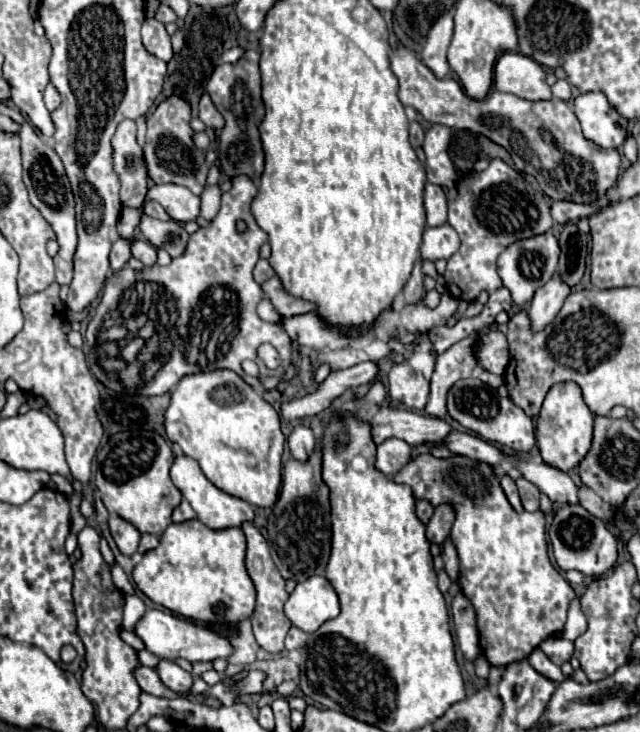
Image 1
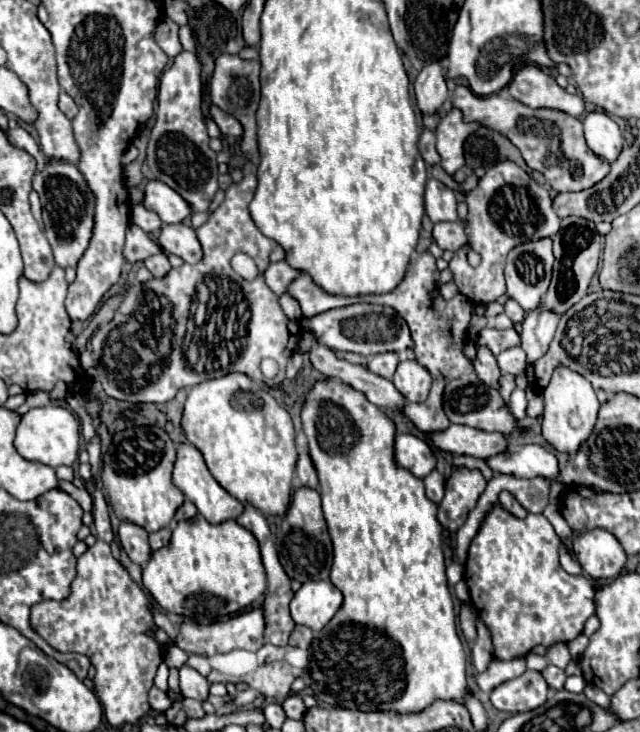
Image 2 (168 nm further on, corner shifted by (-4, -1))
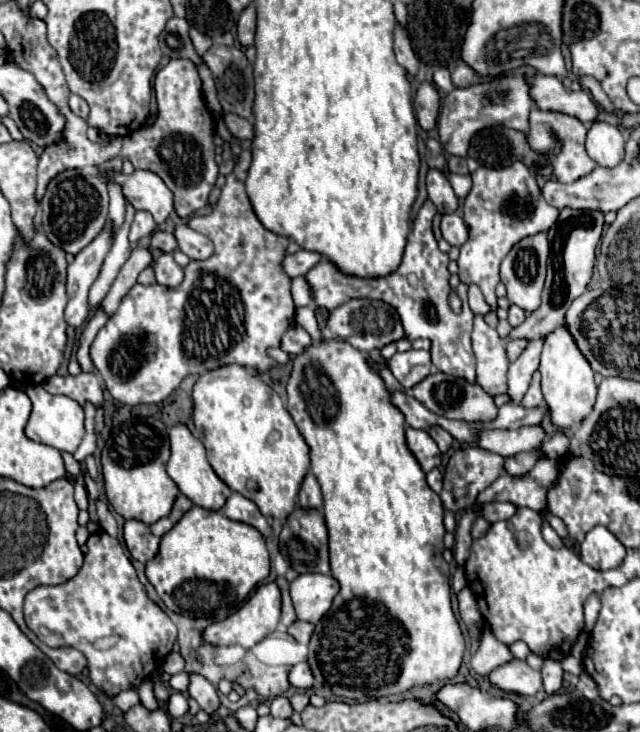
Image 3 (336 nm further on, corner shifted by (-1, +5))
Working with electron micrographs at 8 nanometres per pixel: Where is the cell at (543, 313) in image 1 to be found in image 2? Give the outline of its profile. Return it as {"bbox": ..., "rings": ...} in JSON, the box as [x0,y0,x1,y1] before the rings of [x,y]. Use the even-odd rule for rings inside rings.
{"bbox":[516,307,558,389],"rings":[[[542,307],[530,311],[522,323],[522,349],[526,351],[526,367],[516,375],[516,387],[526,389],[534,383],[534,363],[546,355],[550,341],[558,325],[558,315],[542,311]]]}

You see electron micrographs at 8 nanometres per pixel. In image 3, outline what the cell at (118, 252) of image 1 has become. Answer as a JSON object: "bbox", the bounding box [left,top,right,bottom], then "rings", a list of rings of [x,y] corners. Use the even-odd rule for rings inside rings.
{"bbox":[151,231,177,253],"rings":[[[155,231],[151,235],[151,249],[159,249],[163,253],[173,253],[177,249],[177,241],[173,237],[173,233],[167,231]]]}

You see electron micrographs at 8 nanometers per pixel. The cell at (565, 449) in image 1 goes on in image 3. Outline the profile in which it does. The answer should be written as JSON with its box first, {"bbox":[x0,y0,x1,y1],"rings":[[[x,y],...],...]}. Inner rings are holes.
{"bbox":[541,327,597,431],"rings":[[[557,327],[553,333],[545,337],[543,353],[541,353],[541,389],[543,389],[543,399],[549,407],[551,423],[559,431],[567,431],[571,427],[577,427],[587,413],[591,413],[597,397],[597,385],[593,381],[593,369],[577,349],[571,333],[567,327]]]}

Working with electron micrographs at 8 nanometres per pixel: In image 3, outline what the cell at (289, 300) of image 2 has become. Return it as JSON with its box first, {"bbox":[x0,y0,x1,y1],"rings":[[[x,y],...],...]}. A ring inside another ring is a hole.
{"bbox":[291,277,313,307],"rings":[[[295,277],[291,281],[291,295],[293,295],[293,301],[295,301],[297,307],[313,305],[313,297],[311,297],[311,291],[309,291],[305,277]]]}

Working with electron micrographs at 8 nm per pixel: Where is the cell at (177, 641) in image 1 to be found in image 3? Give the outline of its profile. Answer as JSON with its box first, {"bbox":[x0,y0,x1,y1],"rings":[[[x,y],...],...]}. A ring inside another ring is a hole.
{"bbox":[203,583,281,649],"rings":[[[275,583],[261,585],[249,601],[233,615],[229,615],[223,621],[211,623],[209,627],[203,629],[203,641],[211,645],[241,645],[245,649],[251,649],[255,643],[259,643],[263,637],[273,633],[279,623],[279,613],[281,613],[281,593]]]}

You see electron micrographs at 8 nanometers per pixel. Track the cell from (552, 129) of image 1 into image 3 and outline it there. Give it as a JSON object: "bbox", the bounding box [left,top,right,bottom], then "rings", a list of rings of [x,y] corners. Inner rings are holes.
{"bbox":[525,107,597,183],"rings":[[[537,107],[531,109],[529,115],[529,131],[525,133],[529,147],[535,153],[545,155],[551,165],[553,165],[553,175],[561,181],[561,183],[573,183],[585,175],[589,175],[597,165],[595,161],[591,161],[591,157],[585,151],[585,133],[587,127],[565,113],[557,113],[557,111],[541,111]]]}

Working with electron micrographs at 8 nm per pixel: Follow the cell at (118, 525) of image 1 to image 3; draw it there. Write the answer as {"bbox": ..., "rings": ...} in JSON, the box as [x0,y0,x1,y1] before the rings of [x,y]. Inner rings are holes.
{"bbox":[123,521,159,563],"rings":[[[125,521],[123,539],[131,557],[139,563],[147,563],[149,559],[153,559],[159,549],[159,537],[155,537],[149,531],[149,525],[141,521]]]}

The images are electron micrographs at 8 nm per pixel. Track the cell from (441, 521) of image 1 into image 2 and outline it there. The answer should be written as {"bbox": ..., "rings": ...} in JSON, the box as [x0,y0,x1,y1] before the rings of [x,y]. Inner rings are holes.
{"bbox":[438,467,486,531],"rings":[[[456,467],[446,479],[446,493],[438,505],[438,521],[448,531],[456,531],[476,507],[478,497],[486,489],[486,479],[478,469]]]}

